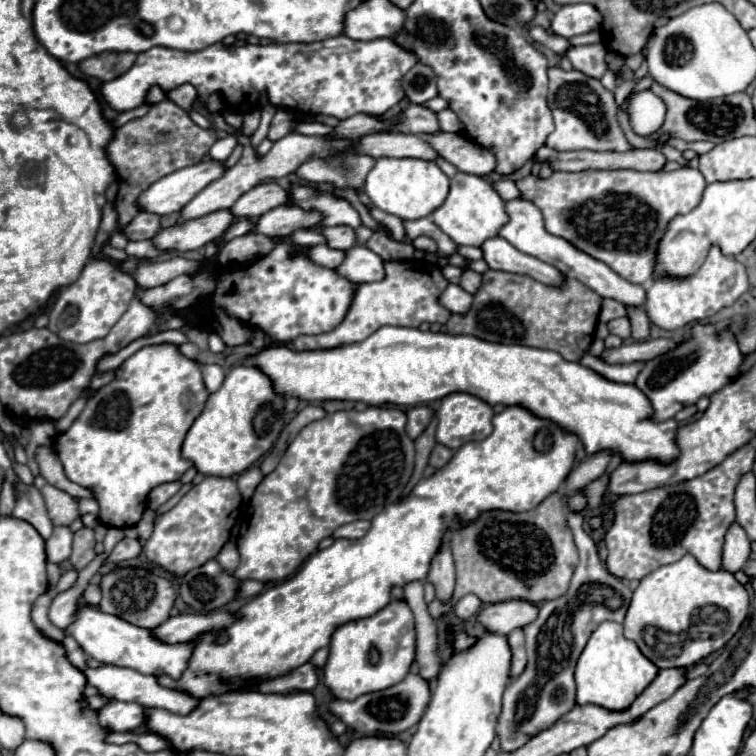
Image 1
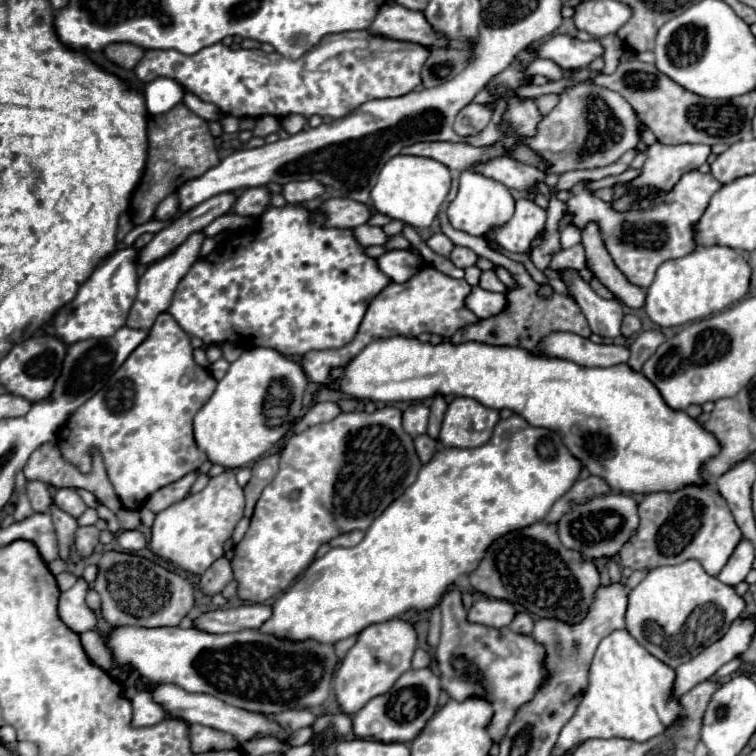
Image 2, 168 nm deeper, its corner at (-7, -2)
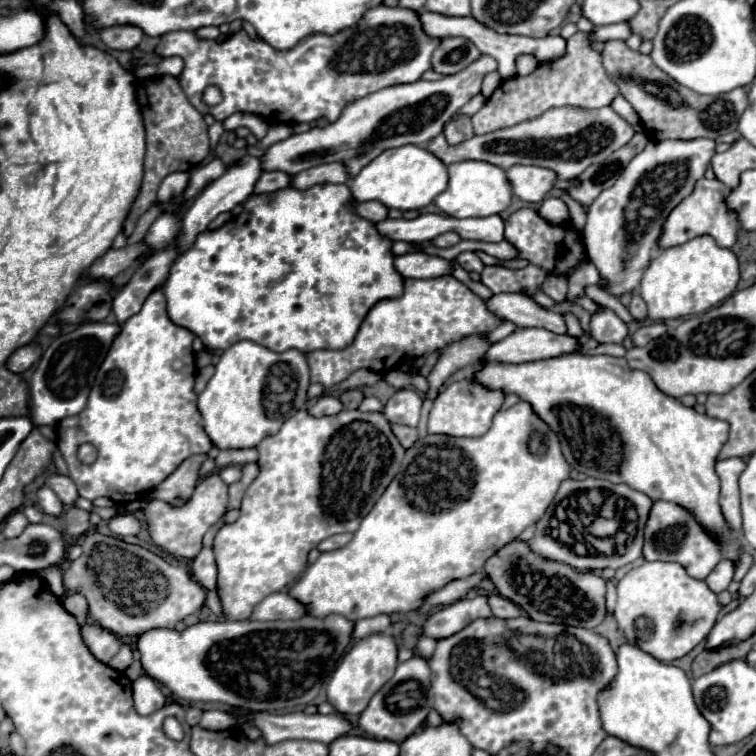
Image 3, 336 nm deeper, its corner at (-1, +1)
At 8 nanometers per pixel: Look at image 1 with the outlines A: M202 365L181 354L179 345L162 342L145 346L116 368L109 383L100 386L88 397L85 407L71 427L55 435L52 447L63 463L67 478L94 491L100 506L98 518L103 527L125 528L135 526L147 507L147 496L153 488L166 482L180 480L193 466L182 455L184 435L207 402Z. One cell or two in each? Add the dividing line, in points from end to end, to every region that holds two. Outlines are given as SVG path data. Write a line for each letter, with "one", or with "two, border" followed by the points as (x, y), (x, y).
A: one

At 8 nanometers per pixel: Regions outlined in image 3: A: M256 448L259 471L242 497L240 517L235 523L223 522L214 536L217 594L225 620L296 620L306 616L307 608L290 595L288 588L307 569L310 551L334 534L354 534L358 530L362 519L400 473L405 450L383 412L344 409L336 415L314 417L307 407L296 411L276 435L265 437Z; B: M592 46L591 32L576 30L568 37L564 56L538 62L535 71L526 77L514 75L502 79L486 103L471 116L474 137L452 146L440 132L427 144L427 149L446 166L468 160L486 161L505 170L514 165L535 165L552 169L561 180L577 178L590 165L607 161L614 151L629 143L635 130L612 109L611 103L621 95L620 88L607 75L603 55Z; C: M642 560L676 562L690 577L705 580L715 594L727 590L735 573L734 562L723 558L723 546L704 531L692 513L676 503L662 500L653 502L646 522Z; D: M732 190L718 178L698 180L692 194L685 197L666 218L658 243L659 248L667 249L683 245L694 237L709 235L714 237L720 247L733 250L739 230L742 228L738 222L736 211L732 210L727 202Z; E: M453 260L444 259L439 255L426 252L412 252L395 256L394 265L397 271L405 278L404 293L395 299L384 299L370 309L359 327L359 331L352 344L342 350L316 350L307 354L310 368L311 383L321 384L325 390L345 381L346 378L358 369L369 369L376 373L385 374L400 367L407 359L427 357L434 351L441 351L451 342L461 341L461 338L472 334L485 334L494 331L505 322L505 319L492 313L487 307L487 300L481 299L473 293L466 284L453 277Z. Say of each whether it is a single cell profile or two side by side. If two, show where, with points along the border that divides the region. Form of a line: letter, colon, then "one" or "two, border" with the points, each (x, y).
A: two, border (287, 589), (269, 593), (252, 610), (248, 616), (249, 619)
B: two, border (610, 106), (553, 107), (536, 118), (475, 135)
C: two, border (722, 557), (713, 568), (705, 579)
D: one
E: two, border (451, 275), (444, 274), (434, 278), (408, 277), (405, 279)

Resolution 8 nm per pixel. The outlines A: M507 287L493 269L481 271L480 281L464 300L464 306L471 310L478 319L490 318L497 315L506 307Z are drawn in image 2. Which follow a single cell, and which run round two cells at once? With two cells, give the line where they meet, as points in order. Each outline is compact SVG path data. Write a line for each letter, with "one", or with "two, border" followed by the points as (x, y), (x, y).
A: two, border (477, 285), (489, 291), (504, 293)

